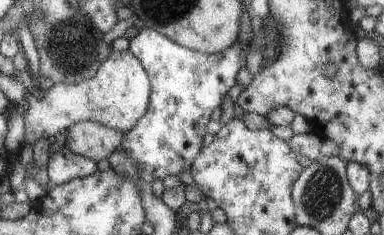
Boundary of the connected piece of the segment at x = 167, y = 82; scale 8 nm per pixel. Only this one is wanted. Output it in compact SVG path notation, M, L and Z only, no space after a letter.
M144 26L129 41L129 49L149 73L152 84L152 93L148 111L145 116L129 132L125 133L121 149L131 155L142 172L142 177L151 184L155 180L162 180L165 176L179 176L189 170L191 172L197 155L203 147L203 138L207 134L207 124L211 122L211 116L215 108L223 104L227 92L235 86L239 70L247 64L247 54L251 41L244 45L237 41L225 52L207 54L183 45L177 44L168 36Z

